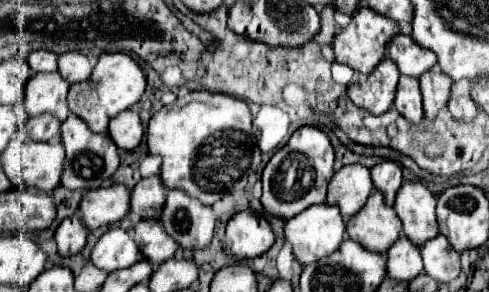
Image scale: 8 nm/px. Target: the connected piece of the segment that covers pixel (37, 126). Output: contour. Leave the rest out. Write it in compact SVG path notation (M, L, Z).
M49 113L45 115L37 115L37 117L29 117L27 125L25 125L29 139L33 141L51 141L51 139L59 139L61 133L61 121L51 117Z

